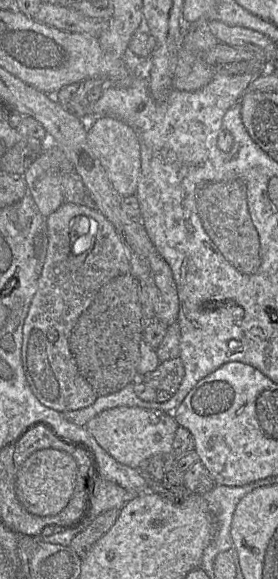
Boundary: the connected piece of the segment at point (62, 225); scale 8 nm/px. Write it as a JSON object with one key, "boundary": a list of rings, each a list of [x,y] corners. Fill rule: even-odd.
{"boundary":[[[64,202],[56,211],[51,213],[45,220],[46,222],[46,237],[47,249],[46,256],[42,266],[42,271],[38,280],[38,289],[30,304],[28,315],[23,325],[23,342],[22,342],[22,363],[26,380],[36,398],[46,407],[57,410],[59,412],[66,412],[71,410],[78,410],[92,405],[99,397],[88,381],[80,373],[75,357],[70,350],[69,338],[81,314],[90,306],[100,289],[113,278],[130,272],[130,256],[126,249],[124,242],[117,233],[114,225],[109,221],[100,211],[96,210],[96,214],[91,217],[83,215],[86,212],[85,204],[76,204]]]}

